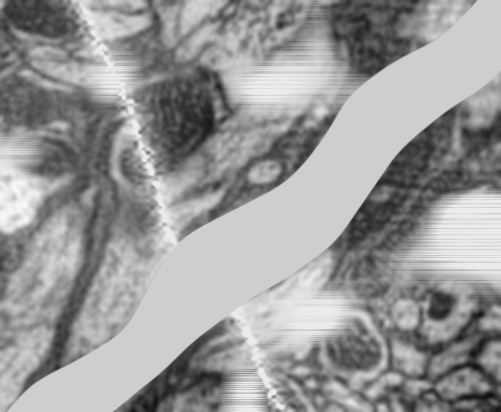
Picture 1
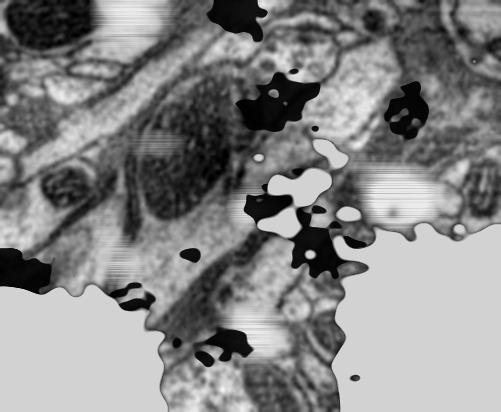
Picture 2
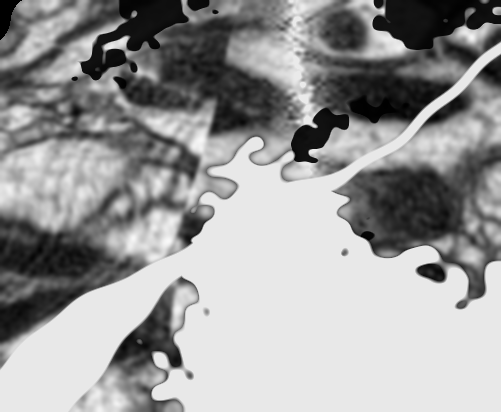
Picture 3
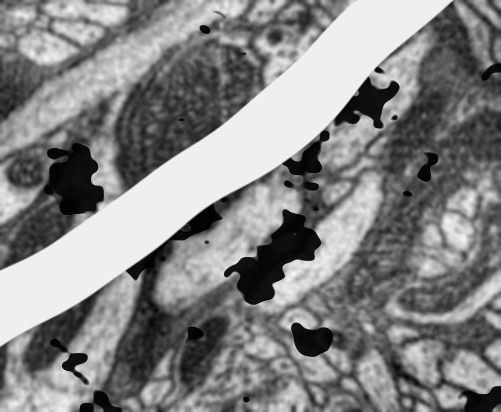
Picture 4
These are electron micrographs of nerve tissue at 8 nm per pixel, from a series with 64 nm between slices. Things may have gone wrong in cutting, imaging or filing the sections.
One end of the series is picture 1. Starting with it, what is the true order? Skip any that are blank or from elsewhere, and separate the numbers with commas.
1, 2, 4, 3

